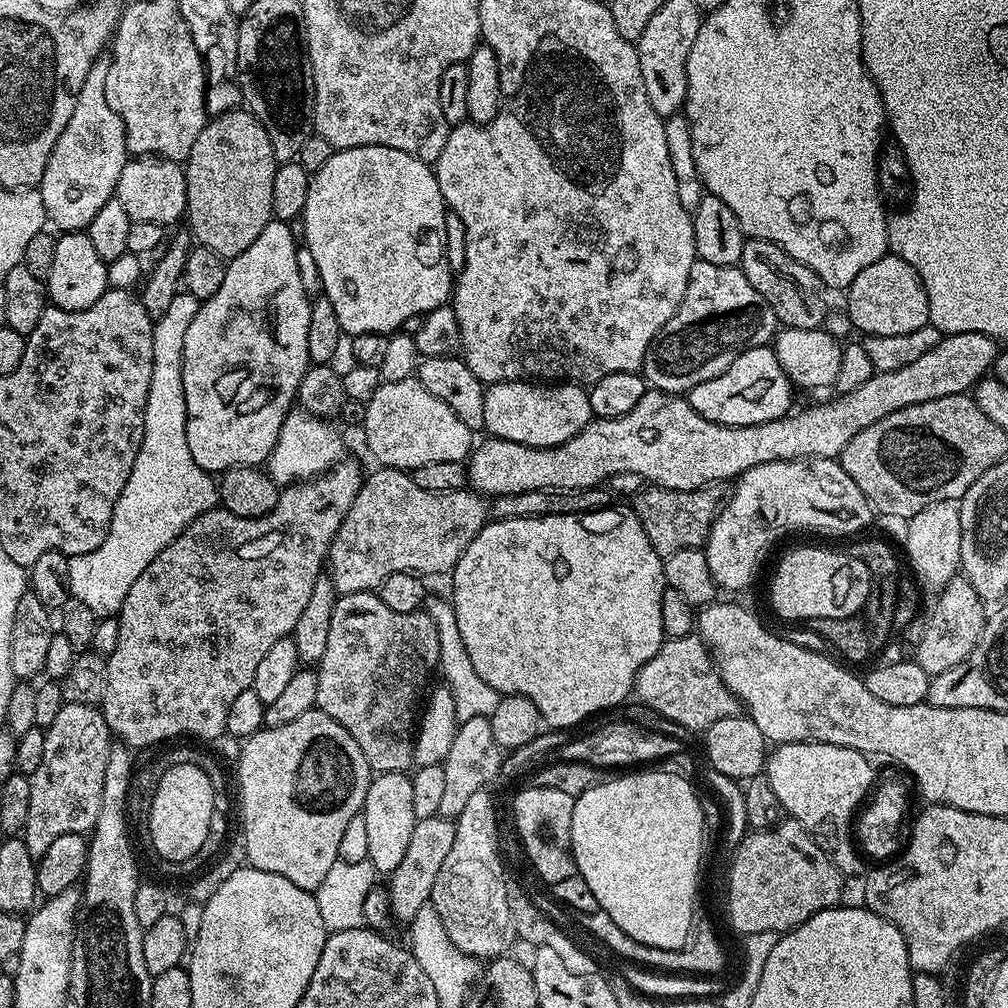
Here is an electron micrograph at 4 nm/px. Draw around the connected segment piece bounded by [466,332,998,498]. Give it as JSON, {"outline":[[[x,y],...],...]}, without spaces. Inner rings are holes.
{"outline":[[[967,332],[966,334],[954,334],[953,336],[945,335],[935,344],[935,346],[933,346],[933,348],[926,350],[926,354],[922,354],[922,358],[918,358],[918,362],[910,362],[907,366],[898,366],[898,370],[877,372],[875,376],[870,378],[870,382],[862,382],[862,386],[858,386],[858,390],[854,390],[853,392],[845,392],[837,395],[835,397],[837,400],[832,400],[829,404],[820,404],[817,408],[806,409],[805,412],[796,410],[777,420],[762,422],[761,424],[755,424],[754,426],[726,426],[725,424],[719,424],[718,422],[710,422],[706,418],[702,418],[702,414],[698,414],[698,410],[694,410],[694,406],[690,406],[690,402],[683,395],[674,392],[646,390],[642,394],[642,399],[638,401],[638,406],[634,406],[634,410],[630,410],[630,414],[622,414],[618,418],[606,418],[605,420],[594,418],[577,436],[570,438],[566,442],[562,442],[553,448],[531,448],[525,444],[510,442],[509,440],[484,438],[484,441],[482,441],[481,444],[479,441],[479,443],[473,447],[466,461],[466,480],[470,485],[471,491],[478,492],[485,498],[522,494],[526,490],[577,490],[576,488],[592,488],[595,484],[602,483],[603,480],[604,483],[611,481],[614,474],[626,474],[627,472],[642,474],[644,481],[649,485],[658,488],[669,488],[670,490],[694,490],[695,488],[716,486],[721,482],[724,482],[720,480],[728,480],[728,482],[735,481],[736,477],[743,474],[746,470],[750,470],[754,466],[762,466],[766,462],[774,462],[775,460],[806,460],[810,456],[836,458],[839,457],[841,450],[848,445],[850,438],[854,438],[854,434],[866,430],[866,426],[874,426],[874,422],[886,418],[886,414],[894,414],[894,410],[902,410],[906,406],[918,406],[918,402],[934,402],[938,398],[946,398],[947,396],[962,396],[969,390],[975,389],[976,385],[993,371],[997,355],[997,341],[991,340],[986,334]]]}

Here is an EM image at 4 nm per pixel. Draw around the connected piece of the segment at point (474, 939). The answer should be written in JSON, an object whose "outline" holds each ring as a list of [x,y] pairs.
{"outline":[[[488,788],[478,790],[462,814],[455,817],[454,846],[446,862],[442,862],[442,870],[438,870],[430,901],[438,918],[442,918],[452,945],[477,958],[495,958],[507,953],[508,939],[514,936],[506,900],[504,860],[500,857],[500,824],[496,821],[496,804],[490,793]]]}

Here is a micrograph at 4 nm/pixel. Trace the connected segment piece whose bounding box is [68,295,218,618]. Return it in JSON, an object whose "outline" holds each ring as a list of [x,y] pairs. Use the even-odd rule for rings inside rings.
{"outline":[[[176,296],[170,302],[166,314],[154,321],[154,374],[150,374],[150,394],[146,398],[144,411],[144,437],[138,450],[138,458],[130,470],[130,478],[114,506],[114,514],[110,518],[110,530],[98,546],[98,550],[90,550],[86,554],[69,556],[71,596],[78,598],[94,610],[97,618],[119,613],[122,602],[126,602],[126,594],[134,582],[142,575],[142,570],[178,538],[178,534],[194,518],[206,514],[218,504],[218,484],[213,473],[202,470],[194,457],[190,455],[190,442],[186,442],[186,398],[182,386],[182,362],[184,361],[184,343],[186,330],[190,330],[190,322],[194,322],[194,314],[198,314],[201,301],[193,296]]]}

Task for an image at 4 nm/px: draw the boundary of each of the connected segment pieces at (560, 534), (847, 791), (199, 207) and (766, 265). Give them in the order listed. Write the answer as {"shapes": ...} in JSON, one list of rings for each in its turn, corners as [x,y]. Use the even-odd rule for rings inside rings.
{"shapes":[[[[600,508],[597,512],[579,512],[579,510],[563,512],[561,516],[519,516],[509,520],[489,519],[488,523],[482,526],[482,530],[478,530],[478,534],[474,534],[474,542],[470,542],[470,546],[466,546],[462,558],[458,558],[455,568],[450,573],[450,579],[452,579],[450,599],[454,606],[454,618],[458,618],[458,634],[462,634],[462,643],[466,645],[466,654],[470,654],[470,662],[473,663],[474,670],[478,670],[481,678],[489,686],[494,686],[494,690],[498,690],[501,696],[525,696],[530,698],[534,702],[534,706],[538,706],[545,725],[549,729],[572,728],[575,724],[582,723],[587,716],[592,716],[595,712],[602,711],[603,708],[612,708],[615,704],[622,703],[627,696],[631,697],[636,687],[637,674],[642,670],[642,666],[646,666],[646,662],[650,662],[650,658],[654,658],[654,654],[658,654],[658,650],[664,645],[666,639],[662,630],[662,594],[666,587],[664,582],[664,561],[656,553],[654,546],[650,546],[650,538],[646,538],[646,530],[635,511],[627,512],[624,508]]],[[[813,743],[781,744],[771,749],[766,760],[766,775],[774,794],[778,794],[781,809],[815,836],[820,849],[828,855],[828,860],[834,862],[836,869],[848,878],[856,875],[859,877],[865,871],[865,857],[858,851],[857,841],[854,839],[854,821],[857,819],[858,809],[869,799],[877,783],[872,764],[873,761],[858,750]]],[[[235,108],[220,116],[211,117],[190,146],[190,154],[183,165],[186,178],[186,213],[187,227],[194,237],[195,243],[202,248],[214,250],[214,254],[232,260],[242,250],[246,250],[266,230],[266,226],[274,218],[272,215],[272,199],[274,198],[274,174],[278,161],[274,154],[274,146],[270,144],[265,127],[258,122],[255,115],[246,108]]],[[[745,239],[738,267],[746,274],[750,286],[754,286],[754,290],[758,290],[758,294],[770,302],[777,321],[784,328],[810,330],[821,327],[827,321],[830,315],[828,285],[818,278],[818,274],[814,274],[814,270],[790,258],[790,254],[783,252],[776,244],[768,240]]]]}

